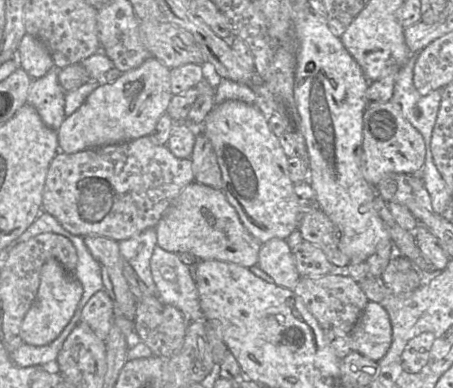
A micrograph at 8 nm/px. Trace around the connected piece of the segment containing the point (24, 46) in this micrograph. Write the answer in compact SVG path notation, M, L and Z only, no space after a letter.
M25 34L16 50L20 68L32 79L45 76L55 66L52 56L45 44L38 38Z

